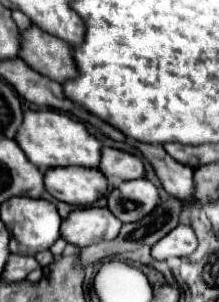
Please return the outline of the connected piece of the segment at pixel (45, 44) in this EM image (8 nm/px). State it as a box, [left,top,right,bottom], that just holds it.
[19,24,77,82]

